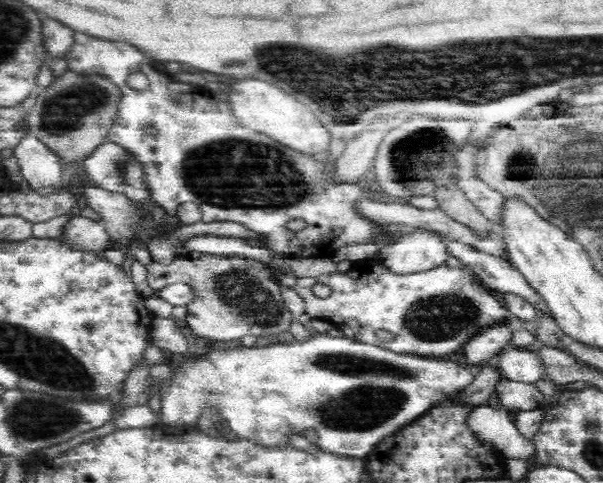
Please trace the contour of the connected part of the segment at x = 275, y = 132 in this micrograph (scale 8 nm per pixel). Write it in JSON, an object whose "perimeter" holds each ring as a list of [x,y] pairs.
{"perimeter":[[[253,78],[233,84],[231,90],[226,89],[229,95],[228,103],[233,108],[233,113],[237,115],[237,119],[241,121],[241,125],[266,134],[295,150],[320,156],[328,155],[329,142],[331,142],[329,129],[319,122],[317,115],[306,104],[299,102],[294,96],[277,86]]]}

